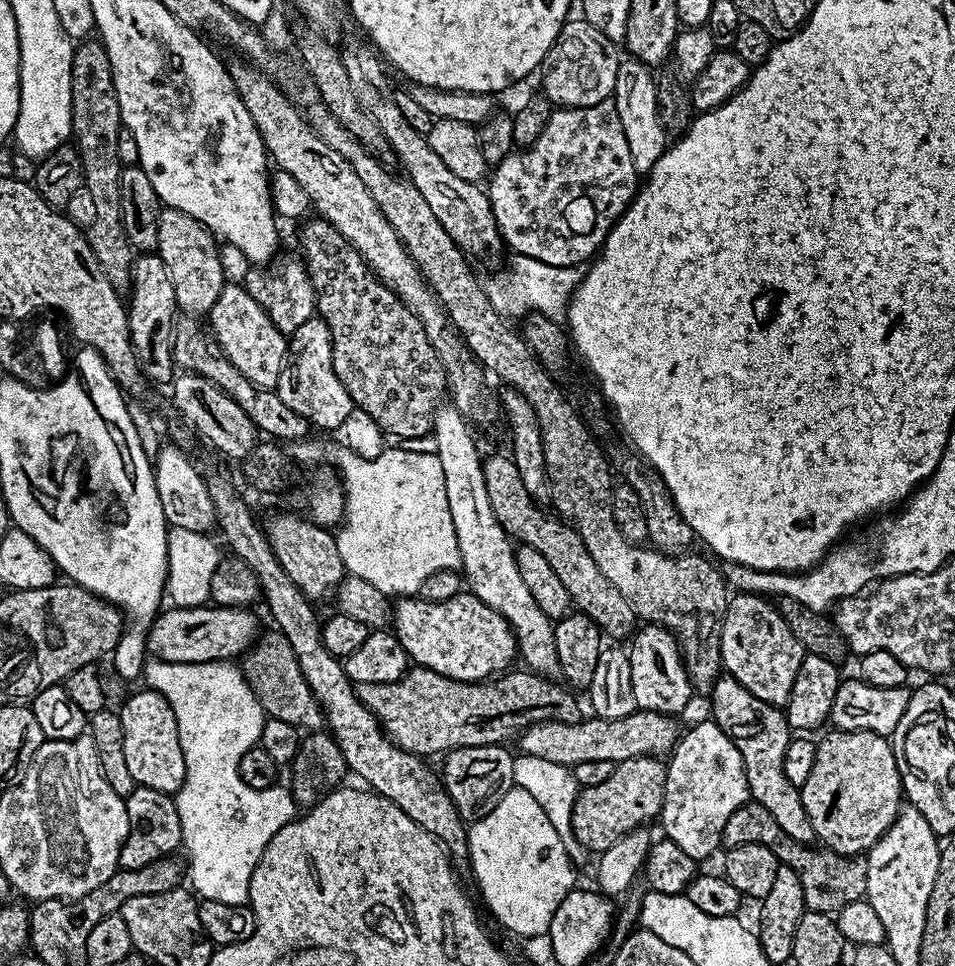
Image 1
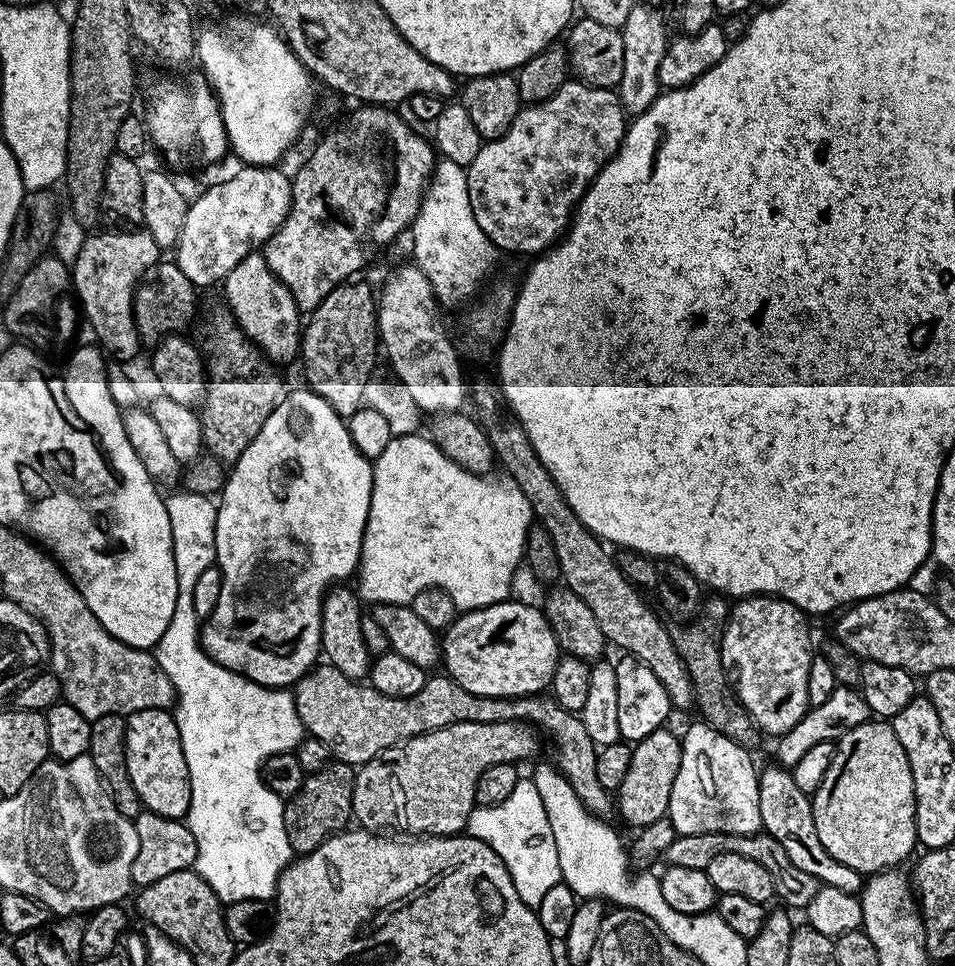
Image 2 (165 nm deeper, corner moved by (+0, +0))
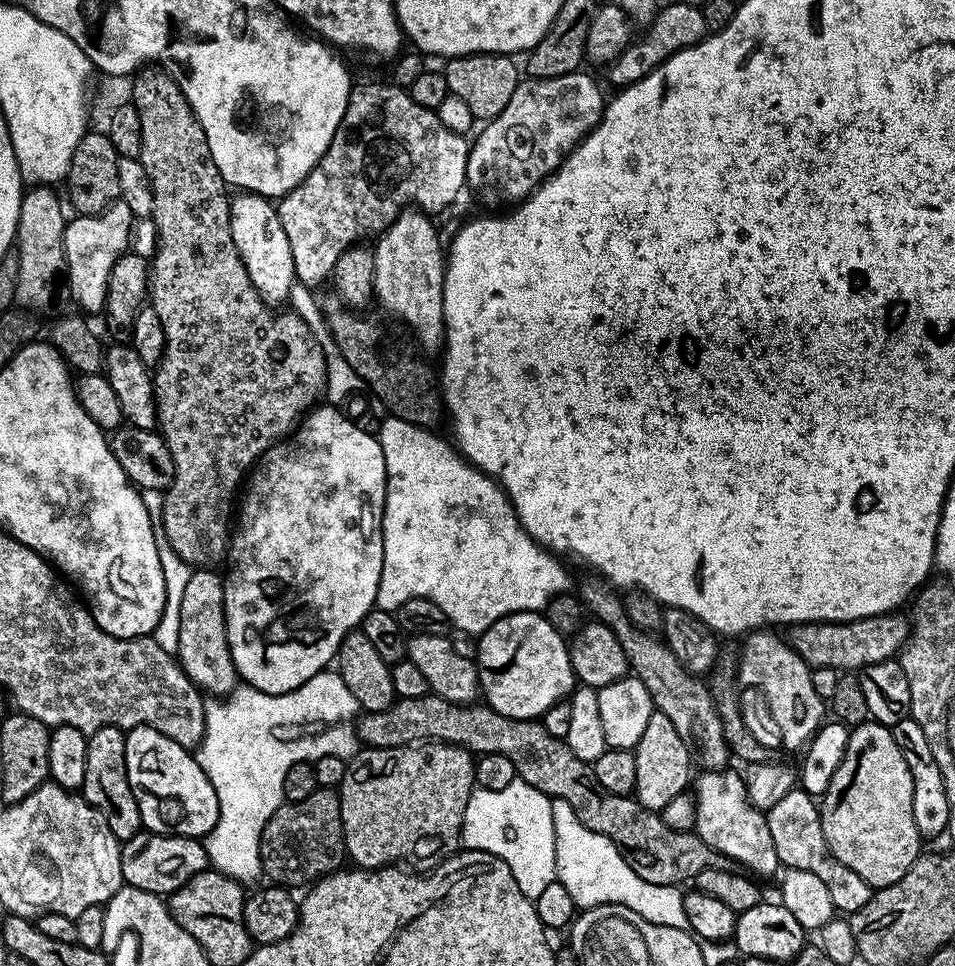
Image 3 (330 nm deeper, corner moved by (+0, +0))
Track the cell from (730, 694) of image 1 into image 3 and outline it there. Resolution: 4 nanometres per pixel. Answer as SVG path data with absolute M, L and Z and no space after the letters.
M793 790L778 802L778 806L767 809L770 838L774 838L774 850L778 850L778 858L785 869L797 868L810 870L810 874L822 878L826 890L830 890L833 909L840 914L851 914L862 910L872 896L874 889L854 874L842 862L832 856L831 850L826 846L826 838L822 834L820 825L820 810L817 801L803 790Z

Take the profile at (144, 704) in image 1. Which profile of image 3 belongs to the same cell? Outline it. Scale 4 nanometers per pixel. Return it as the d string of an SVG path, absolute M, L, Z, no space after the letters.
M143 726L127 729L126 774L130 778L130 786L138 802L140 823L147 831L157 832L163 836L203 838L212 832L214 826L220 821L218 794L214 794L214 786L210 786L210 778L206 778L195 755L166 734Z

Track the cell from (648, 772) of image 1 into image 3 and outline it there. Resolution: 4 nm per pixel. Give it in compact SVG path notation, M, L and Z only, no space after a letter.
M655 710L650 714L650 722L634 751L638 762L638 782L634 798L646 810L660 813L662 806L667 806L689 787L690 777L694 772L692 756L678 730L674 730L670 718Z

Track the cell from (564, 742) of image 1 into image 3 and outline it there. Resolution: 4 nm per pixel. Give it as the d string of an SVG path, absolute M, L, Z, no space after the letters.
M420 742L415 746L373 748L364 746L347 761L338 789L344 847L353 865L375 870L395 865L396 860L417 860L428 870L455 856L461 847L460 829L464 826L466 806L476 787L476 760L473 753L459 744Z

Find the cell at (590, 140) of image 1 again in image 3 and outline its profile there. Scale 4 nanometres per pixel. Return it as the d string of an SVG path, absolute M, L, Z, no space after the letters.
M577 70L570 74L562 74L558 78L542 78L537 80L535 78L521 79L520 85L514 90L514 98L510 98L510 102L506 102L506 110L502 110L502 114L498 114L493 120L487 121L483 125L484 128L480 132L480 137L477 140L471 141L468 149L468 165L466 166L466 174L468 175L466 184L471 188L472 195L477 201L485 200L488 204L512 204L524 200L526 197L531 196L535 188L539 188L553 172L556 172L560 168L560 163L565 160L566 157L574 152L578 145L584 141L588 135L595 130L598 126L598 122L602 118L604 109L606 107L606 96L600 93L600 88L596 85L596 80L592 76L587 76L584 70Z

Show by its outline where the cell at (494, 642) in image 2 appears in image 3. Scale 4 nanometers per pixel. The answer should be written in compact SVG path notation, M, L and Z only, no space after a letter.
M515 612L479 633L480 645L474 651L480 669L480 690L487 707L498 714L535 720L550 706L567 701L578 681L568 653L565 637L550 626L547 615L538 612Z

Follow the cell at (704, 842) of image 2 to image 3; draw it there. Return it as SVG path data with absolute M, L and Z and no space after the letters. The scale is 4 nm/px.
M429 694L410 698L409 700L397 699L396 703L389 706L381 712L370 712L361 715L358 720L358 736L365 745L373 748L399 748L401 746L412 746L417 742L443 742L445 744L459 744L462 748L467 748L473 754L502 754L510 758L516 767L516 775L519 779L542 790L549 798L556 797L565 799L574 806L574 814L590 830L610 838L620 848L620 852L626 858L626 862L632 867L632 872L638 874L640 880L646 881L647 884L670 884L673 886L684 886L684 883L695 881L702 870L720 866L725 863L725 858L721 852L713 852L702 838L697 836L695 831L679 832L670 830L666 822L662 822L660 813L651 812L643 808L632 796L619 796L610 794L598 778L594 778L592 765L588 764L582 758L570 750L570 746L561 737L550 734L550 730L544 728L539 719L519 720L498 714L492 708L481 706L479 703L455 704L449 700L444 700L441 696Z

